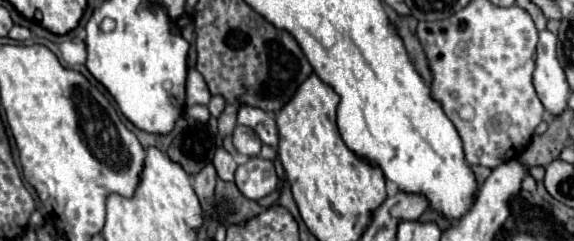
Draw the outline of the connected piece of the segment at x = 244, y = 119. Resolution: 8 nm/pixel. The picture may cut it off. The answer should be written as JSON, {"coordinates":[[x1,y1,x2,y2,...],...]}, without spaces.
{"coordinates":[[240,105,240,109,238,109,238,125,252,127,258,133,258,137,262,139,262,143,266,143,270,147,278,145,276,121,270,119,262,109,254,109,250,105]]}

